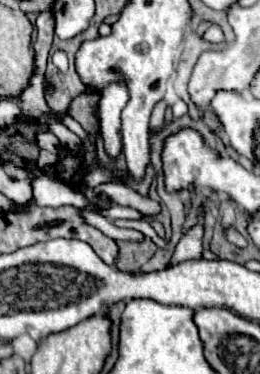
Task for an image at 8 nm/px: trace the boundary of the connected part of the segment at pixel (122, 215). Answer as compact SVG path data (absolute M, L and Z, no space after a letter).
M116 205L116 207L112 207L112 209L108 209L108 211L104 211L104 215L110 219L110 221L114 221L114 219L133 219L139 220L144 217L142 213L138 213L138 211L134 211L134 209L130 209L130 207L122 207L122 205Z

